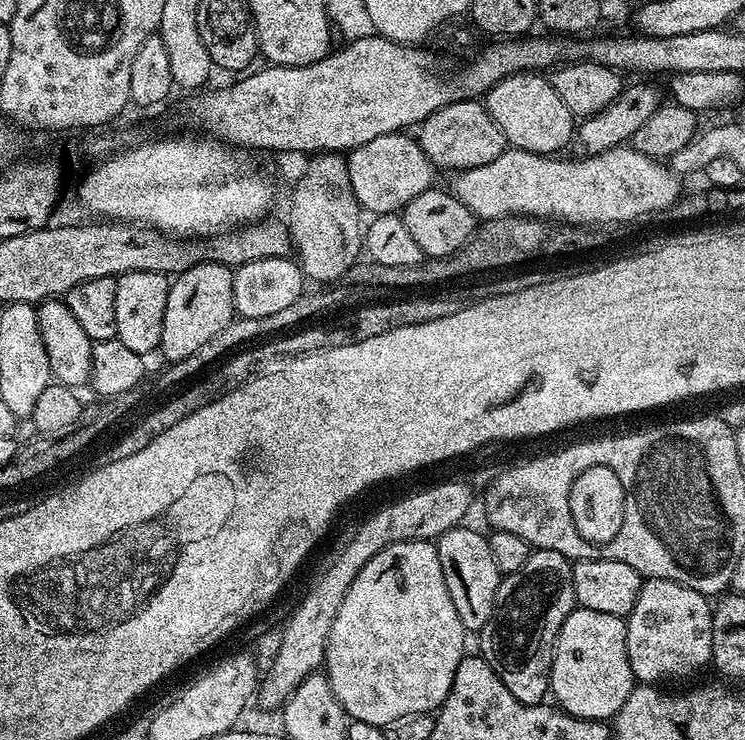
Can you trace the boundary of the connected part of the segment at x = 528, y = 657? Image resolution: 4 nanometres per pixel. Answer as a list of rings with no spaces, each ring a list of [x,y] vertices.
[[[554,550],[533,551],[522,570],[501,579],[492,616],[478,633],[479,655],[490,662],[506,690],[523,704],[543,704],[549,695],[556,635],[577,607],[572,566],[573,561]]]

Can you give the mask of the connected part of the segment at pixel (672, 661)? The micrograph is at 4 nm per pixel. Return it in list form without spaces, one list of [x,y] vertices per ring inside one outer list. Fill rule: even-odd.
[[[645,579],[634,602],[634,610],[626,617],[627,657],[633,677],[642,684],[658,684],[670,678],[684,678],[711,663],[713,652],[712,609],[709,597],[690,590],[678,582]]]

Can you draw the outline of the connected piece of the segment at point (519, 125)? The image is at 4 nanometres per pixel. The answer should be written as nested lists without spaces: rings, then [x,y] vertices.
[[[515,72],[513,76],[502,78],[502,82],[486,93],[486,107],[511,147],[551,156],[573,143],[573,114],[566,110],[566,102],[558,98],[551,79],[540,72]]]

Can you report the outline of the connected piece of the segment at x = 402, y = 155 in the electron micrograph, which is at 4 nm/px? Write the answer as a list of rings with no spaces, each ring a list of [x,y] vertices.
[[[404,132],[382,135],[379,138],[374,138],[371,142],[353,149],[349,153],[347,164],[353,192],[355,192],[361,209],[364,209],[367,213],[373,215],[390,212],[397,213],[410,203],[413,198],[417,197],[418,194],[424,193],[427,188],[431,187],[433,181],[431,178],[434,175],[432,164],[426,158],[425,152],[421,150],[419,141],[408,136],[411,135]]]

